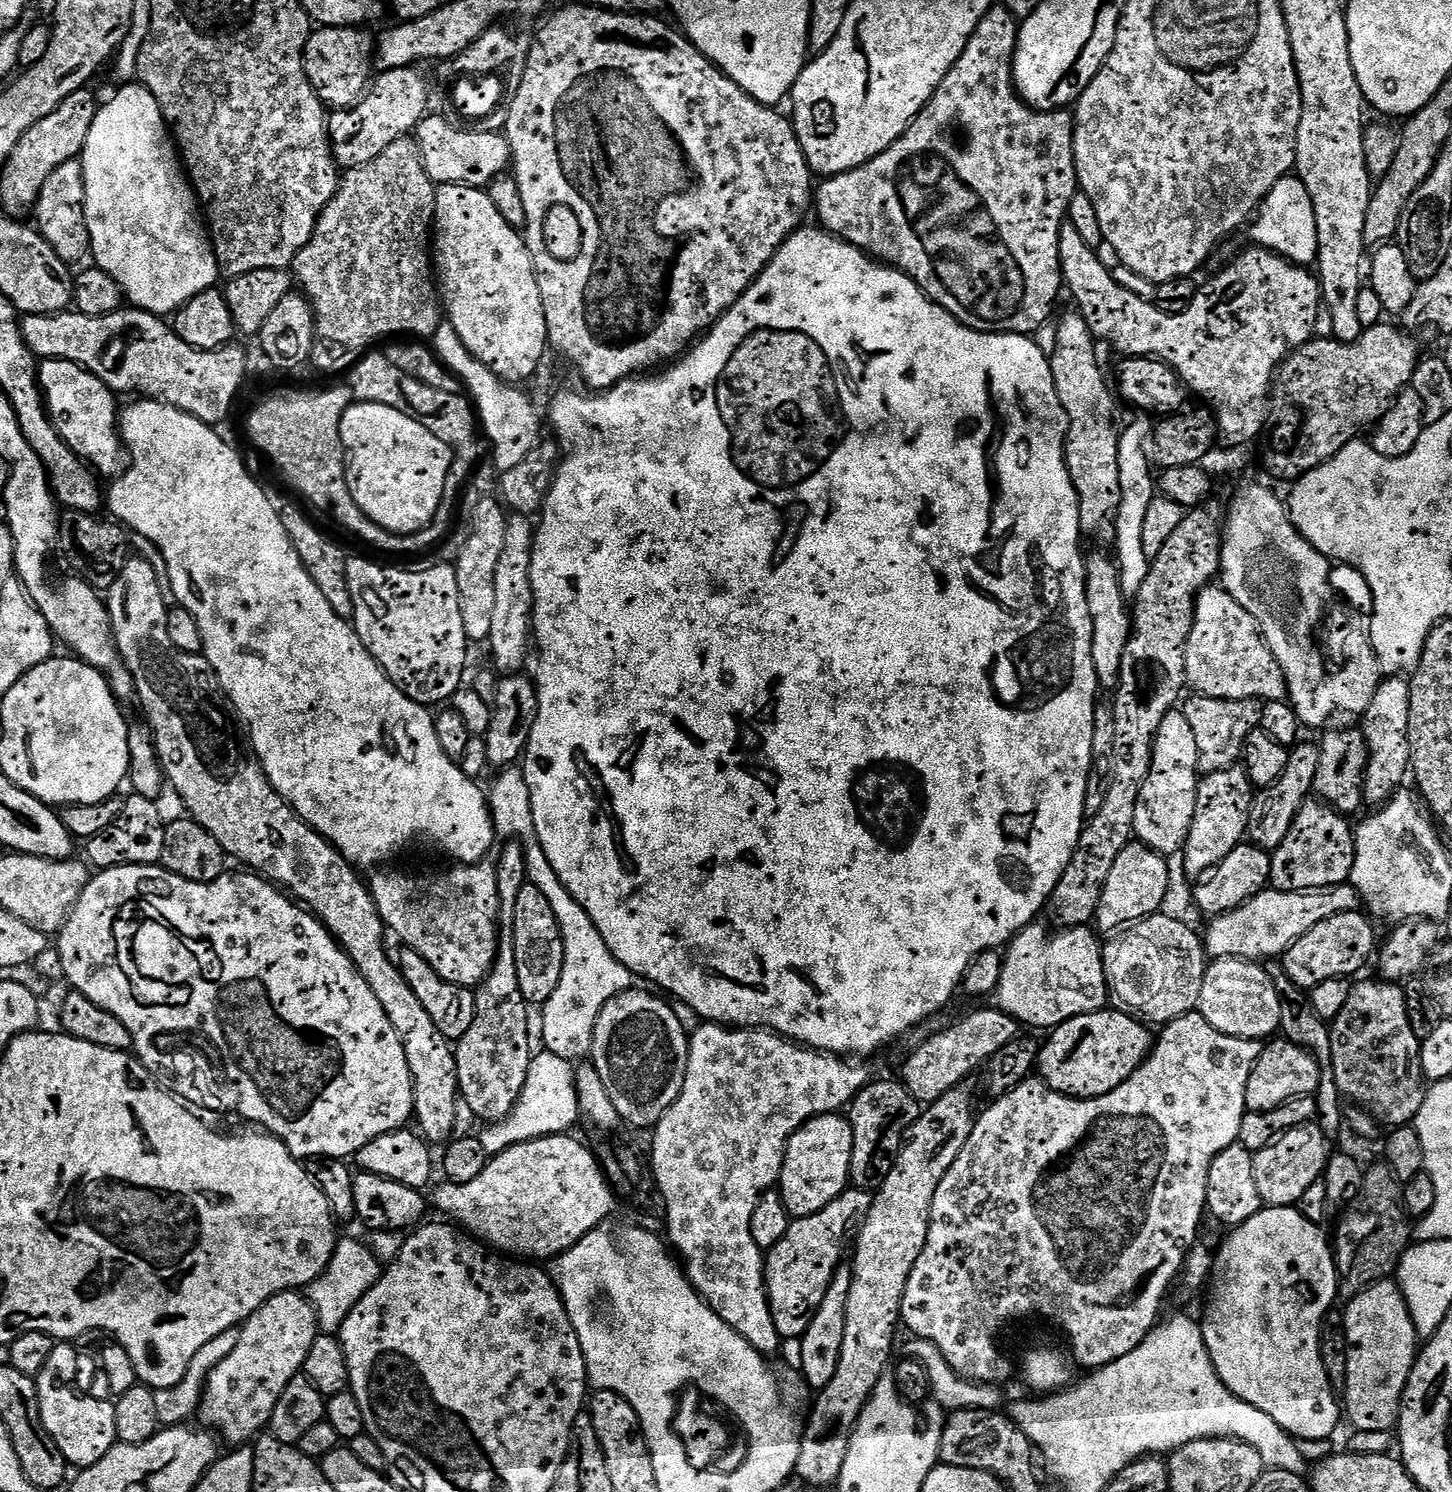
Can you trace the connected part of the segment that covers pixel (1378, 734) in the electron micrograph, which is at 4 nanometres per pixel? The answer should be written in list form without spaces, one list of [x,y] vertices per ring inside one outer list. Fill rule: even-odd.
[[[1403,675],[1381,679],[1370,706],[1362,714],[1362,731],[1368,743],[1368,766],[1364,775],[1365,805],[1383,806],[1395,792],[1405,787],[1404,775],[1409,775],[1412,766],[1410,746],[1410,692],[1411,683]]]

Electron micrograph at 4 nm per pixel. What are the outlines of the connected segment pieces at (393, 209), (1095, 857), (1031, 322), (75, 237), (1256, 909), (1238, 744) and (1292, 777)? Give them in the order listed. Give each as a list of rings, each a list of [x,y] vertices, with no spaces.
[[[405,138],[386,146],[386,150],[382,150],[382,154],[374,158],[374,162],[366,162],[366,166],[349,168],[343,173],[340,189],[336,191],[336,196],[317,218],[316,229],[310,242],[296,255],[296,261],[291,266],[295,283],[302,289],[303,295],[308,297],[312,304],[312,313],[316,315],[316,341],[312,347],[311,363],[317,364],[322,371],[347,373],[352,365],[375,345],[372,343],[382,339],[383,336],[396,338],[399,337],[396,336],[399,332],[409,332],[412,335],[409,337],[412,338],[435,337],[438,326],[442,322],[442,300],[438,295],[438,284],[434,279],[434,260],[430,255],[430,233],[433,231],[436,218],[436,190],[437,185],[432,183],[432,179],[428,177],[424,169],[424,163],[420,157],[420,146],[412,138]]]
[[[1216,498],[1209,499],[1185,514],[1178,530],[1174,530],[1174,534],[1166,538],[1166,546],[1162,546],[1162,550],[1158,550],[1158,554],[1151,557],[1146,582],[1142,582],[1142,590],[1138,590],[1138,594],[1131,601],[1132,633],[1126,642],[1126,654],[1122,654],[1120,682],[1114,689],[1116,704],[1111,707],[1114,714],[1114,779],[1106,793],[1106,803],[1100,807],[1098,814],[1091,816],[1085,823],[1084,830],[1078,838],[1078,846],[1070,858],[1070,866],[1066,866],[1058,886],[1052,891],[1051,900],[1046,905],[1047,915],[1052,915],[1057,929],[1082,928],[1095,921],[1102,890],[1106,890],[1106,877],[1110,875],[1118,854],[1122,854],[1122,850],[1126,850],[1126,846],[1133,843],[1136,834],[1134,809],[1138,807],[1136,788],[1146,786],[1150,778],[1158,726],[1162,726],[1166,714],[1173,712],[1181,703],[1186,692],[1186,646],[1194,626],[1196,596],[1220,575],[1220,541],[1225,515],[1225,505],[1220,505]]]
[[[993,6],[978,22],[974,34],[966,42],[966,50],[962,50],[958,62],[954,62],[946,78],[942,78],[938,90],[928,100],[928,105],[912,119],[911,126],[870,162],[819,181],[814,192],[814,216],[816,212],[820,219],[819,227],[823,231],[854,245],[879,263],[907,274],[928,299],[942,306],[942,310],[949,312],[959,324],[979,332],[1013,332],[1016,336],[1028,336],[1049,323],[1048,315],[1051,314],[1060,292],[1062,296],[1058,238],[1066,223],[1070,198],[1074,198],[1078,190],[1072,141],[1076,125],[1071,111],[1038,112],[1021,100],[1016,85],[1012,82],[1012,56],[1016,52],[1017,31],[1018,20],[1012,15],[1012,11],[1003,6]]]
[[[79,159],[67,160],[50,174],[46,180],[46,186],[42,188],[42,194],[36,200],[34,209],[35,227],[42,238],[54,246],[54,254],[62,258],[65,264],[76,266],[79,260],[88,260],[92,250],[90,230],[86,226],[86,214],[84,203],[86,202],[86,182],[84,171]]]
[[[1348,882],[1310,892],[1280,892],[1269,886],[1242,906],[1215,917],[1202,939],[1209,957],[1268,962],[1283,957],[1291,944],[1298,942],[1302,934],[1314,930],[1318,922],[1326,922],[1326,918],[1334,918],[1334,914],[1355,912],[1361,904],[1360,893]]]
[[[1192,694],[1183,701],[1184,717],[1194,729],[1194,742],[1198,742],[1198,766],[1201,777],[1214,774],[1218,770],[1235,768],[1241,763],[1246,738],[1255,728],[1261,727],[1261,709],[1261,701],[1257,699],[1223,700]]]
[[[1297,743],[1288,753],[1286,770],[1282,770],[1282,778],[1268,788],[1259,789],[1255,793],[1248,819],[1247,839],[1260,848],[1275,850],[1282,846],[1286,834],[1290,834],[1290,826],[1296,821],[1296,815],[1313,795],[1314,774],[1318,774],[1319,747],[1315,743]]]

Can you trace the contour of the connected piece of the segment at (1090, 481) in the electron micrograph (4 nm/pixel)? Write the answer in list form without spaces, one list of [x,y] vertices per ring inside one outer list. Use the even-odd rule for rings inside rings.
[[[1071,311],[1060,321],[1055,321],[1057,344],[1050,355],[1054,386],[1066,421],[1064,461],[1070,482],[1074,482],[1074,490],[1078,494],[1081,533],[1085,537],[1093,536],[1100,543],[1097,545],[1108,546],[1116,539],[1116,511],[1122,502],[1122,486],[1118,486],[1118,442],[1121,433],[1118,424],[1116,428],[1118,400],[1113,389],[1111,392],[1104,381],[1104,372],[1096,357],[1096,337],[1079,311]]]

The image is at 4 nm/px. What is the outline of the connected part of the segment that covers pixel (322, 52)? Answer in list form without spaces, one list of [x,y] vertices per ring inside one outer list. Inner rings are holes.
[[[317,27],[308,35],[308,40],[303,46],[303,68],[307,75],[307,80],[310,82],[316,96],[319,97],[321,103],[327,107],[339,110],[342,108],[349,108],[357,103],[363,94],[367,91],[370,76],[368,74],[372,71],[372,59],[374,56],[375,41],[372,34],[368,34],[365,29],[359,27]]]

